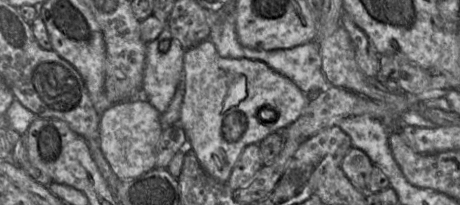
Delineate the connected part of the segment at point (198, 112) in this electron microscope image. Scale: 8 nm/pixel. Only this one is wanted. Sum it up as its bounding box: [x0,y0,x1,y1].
[177,39,310,183]

